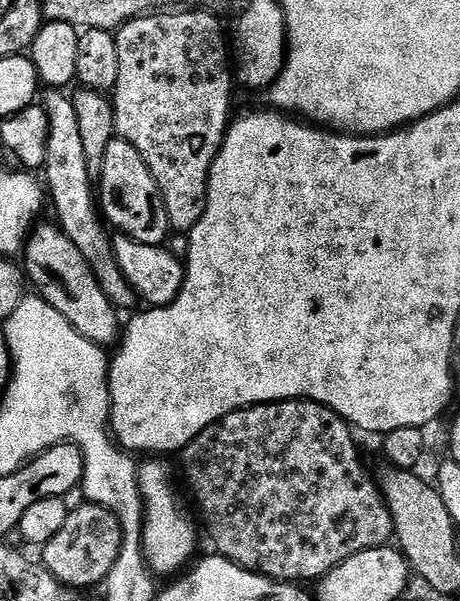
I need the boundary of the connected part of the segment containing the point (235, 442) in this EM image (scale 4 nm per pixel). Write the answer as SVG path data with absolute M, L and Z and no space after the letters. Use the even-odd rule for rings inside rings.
M281 398L271 402L258 402L255 406L241 406L240 409L231 410L229 414L210 424L191 444L184 447L182 457L184 470L188 473L188 482L200 501L200 514L204 517L209 532L220 541L219 549L227 552L227 555L241 566L255 568L269 576L285 576L290 580L300 580L296 578L315 579L323 576L359 550L387 543L394 534L392 512L384 498L381 483L372 479L352 433L354 430L351 425L342 424L340 415L314 398Z

